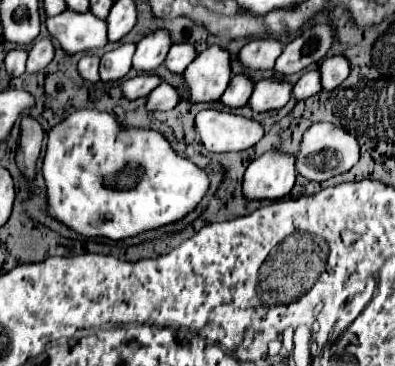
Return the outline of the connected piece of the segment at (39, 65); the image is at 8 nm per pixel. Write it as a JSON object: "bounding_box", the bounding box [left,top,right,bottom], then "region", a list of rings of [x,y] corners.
{"bounding_box":[26,38,54,74],"region":[[[46,38],[46,40],[36,40],[32,42],[30,50],[28,50],[28,62],[26,62],[26,72],[28,74],[34,74],[34,72],[40,72],[44,70],[54,58],[54,46],[52,46],[52,40]]]}

